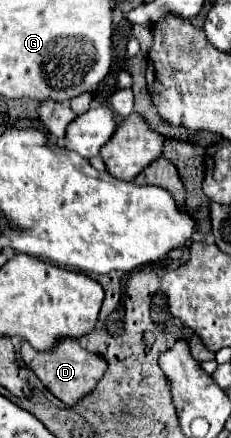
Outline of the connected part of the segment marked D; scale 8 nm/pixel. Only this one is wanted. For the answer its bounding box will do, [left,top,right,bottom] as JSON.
[21,338,107,406]

